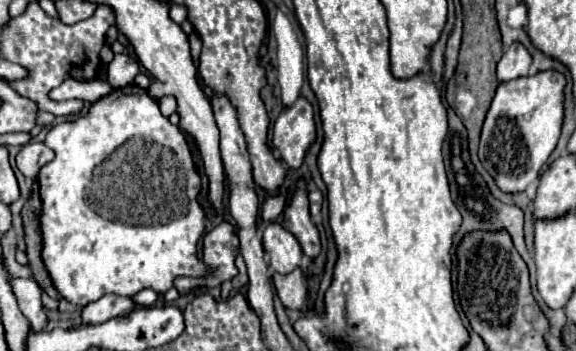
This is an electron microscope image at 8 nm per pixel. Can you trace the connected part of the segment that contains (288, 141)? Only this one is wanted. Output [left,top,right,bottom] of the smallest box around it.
[273,97,315,169]

